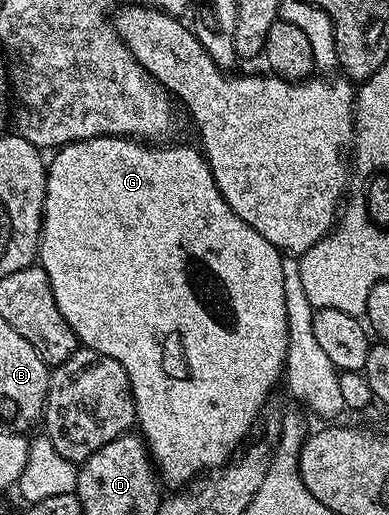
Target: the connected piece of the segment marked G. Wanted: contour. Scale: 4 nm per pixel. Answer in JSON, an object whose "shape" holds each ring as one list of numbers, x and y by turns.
{"shape":[[97,136,91,140,78,140,75,144,65,144,63,148,57,149,51,155,54,157,49,157,46,169,46,201,42,211,42,238,38,245,37,259,40,261,40,267,48,274,48,282,52,286,56,306,60,306,60,314,64,314,64,322,68,322,68,326,72,326,72,330,78,336,79,345,96,350,108,358,116,358,116,362,120,362,124,366,134,395,136,428,146,442,146,448,150,452,150,459,157,475,160,477,161,483,163,485,179,484,179,486,182,486,215,468,222,467,243,447,242,439,249,434,250,427,257,422,258,415,261,414,262,407,265,406,266,399,270,396,270,391,277,384,279,387,280,381,283,379,286,366,286,351,288,350,288,310,284,306,284,270,282,269,284,256,276,246,272,246,272,242,268,242,268,238,264,238,264,234,256,234,256,230,252,230,252,226,248,226,248,222,244,222,230,209,228,202,220,194,220,190,216,186,214,174,210,170,210,163,206,161,206,157,201,151,196,148,195,150,192,148,145,148,142,144,145,143,125,136]]}

